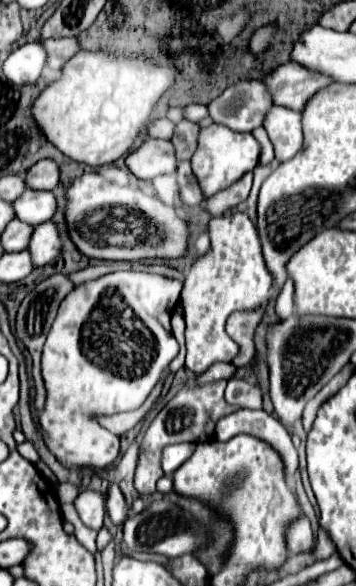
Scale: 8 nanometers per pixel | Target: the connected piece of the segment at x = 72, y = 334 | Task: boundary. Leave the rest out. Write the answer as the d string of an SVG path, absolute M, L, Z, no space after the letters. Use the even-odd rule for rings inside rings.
M116 271L98 279L76 285L60 303L54 325L48 333L42 351L42 377L46 385L44 413L38 417L38 427L44 435L46 447L68 469L92 467L104 469L118 457L118 437L110 437L96 417L114 415L120 411L138 409L154 385L160 381L164 369L178 355L178 343L170 329L170 317L180 299L182 281L166 279L162 275L142 275L142 271ZM118 295L122 303L142 321L142 325L118 325Z

